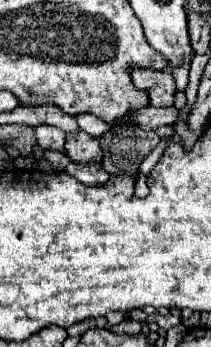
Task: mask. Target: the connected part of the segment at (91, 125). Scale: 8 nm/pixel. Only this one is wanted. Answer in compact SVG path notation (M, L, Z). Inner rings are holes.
M77 113L75 119L77 119L79 127L81 127L85 133L93 135L93 137L101 137L101 135L111 127L111 123L105 123L105 121L101 121L101 119L93 117L91 113Z

